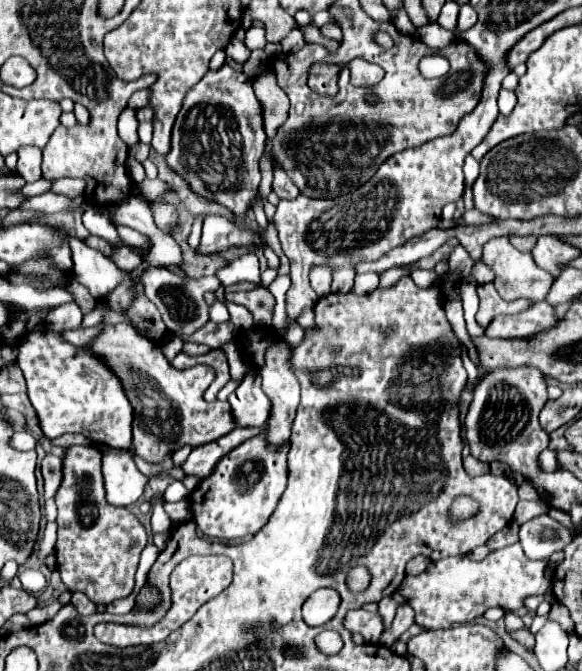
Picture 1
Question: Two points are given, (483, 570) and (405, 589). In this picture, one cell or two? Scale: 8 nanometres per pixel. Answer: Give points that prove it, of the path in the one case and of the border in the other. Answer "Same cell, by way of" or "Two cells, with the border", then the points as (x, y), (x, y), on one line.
Same cell, by way of (431, 588)

